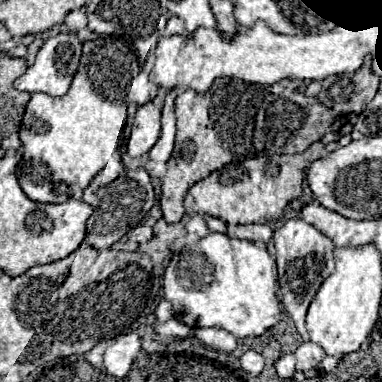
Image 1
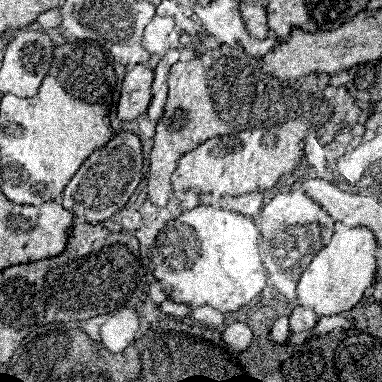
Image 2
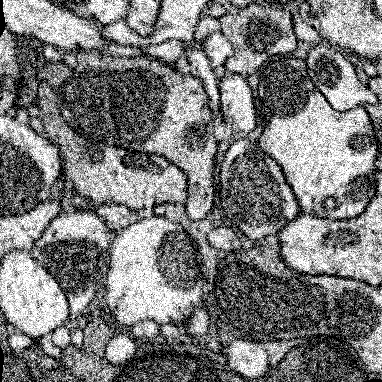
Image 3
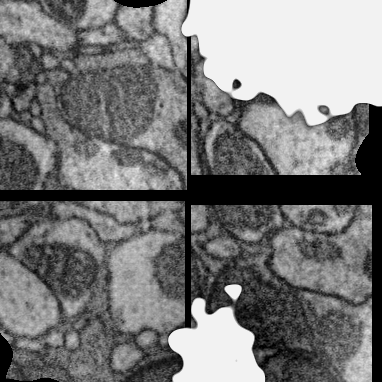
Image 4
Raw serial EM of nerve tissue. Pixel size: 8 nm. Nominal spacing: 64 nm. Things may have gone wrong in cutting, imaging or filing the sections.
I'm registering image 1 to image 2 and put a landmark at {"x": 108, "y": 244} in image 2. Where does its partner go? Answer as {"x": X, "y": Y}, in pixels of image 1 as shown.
{"x": 120, "y": 264}

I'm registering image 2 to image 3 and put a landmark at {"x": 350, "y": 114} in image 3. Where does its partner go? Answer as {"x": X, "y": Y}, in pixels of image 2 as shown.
{"x": 19, "y": 100}

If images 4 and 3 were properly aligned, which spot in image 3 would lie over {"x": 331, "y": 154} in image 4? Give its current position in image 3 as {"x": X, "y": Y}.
{"x": 351, "y": 170}

